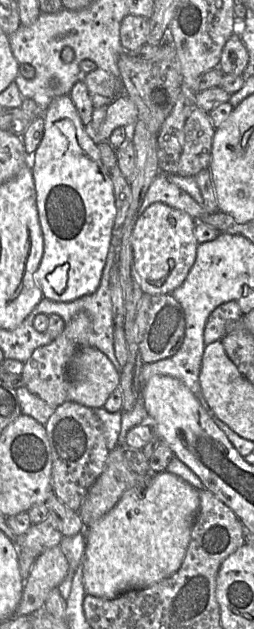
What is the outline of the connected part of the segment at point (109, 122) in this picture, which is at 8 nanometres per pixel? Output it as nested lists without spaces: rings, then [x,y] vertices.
[[[120,94],[106,107],[105,119],[93,141],[98,144],[108,141],[112,131],[118,127],[133,126],[138,120],[138,110],[133,101],[125,94]]]

